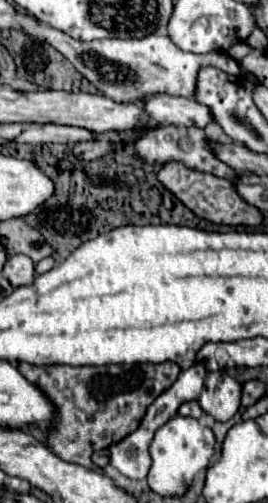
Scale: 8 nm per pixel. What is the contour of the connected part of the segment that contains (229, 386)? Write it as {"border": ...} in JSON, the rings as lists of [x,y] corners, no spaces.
{"border":[[[216,371],[208,373],[198,403],[216,421],[228,421],[240,407],[240,393],[242,385],[236,379],[224,371]]]}

